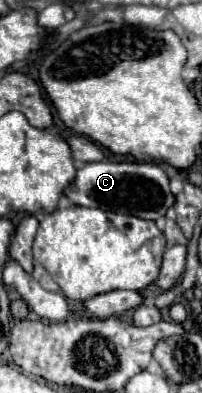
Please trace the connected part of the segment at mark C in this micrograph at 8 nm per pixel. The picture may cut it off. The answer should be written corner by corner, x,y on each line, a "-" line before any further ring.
88,162
78,168
70,190
66,190
66,196
72,204
84,204
88,208
100,206
100,210
132,214
146,220
164,216
166,210
174,204
174,194
170,192
168,178
164,170
154,162

